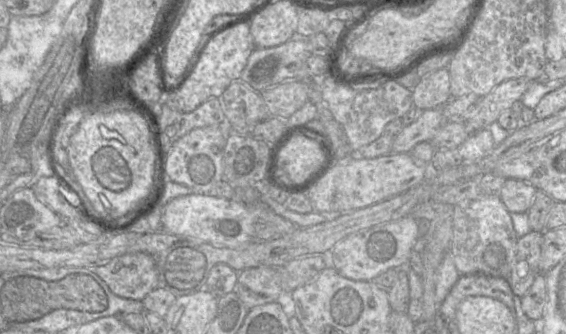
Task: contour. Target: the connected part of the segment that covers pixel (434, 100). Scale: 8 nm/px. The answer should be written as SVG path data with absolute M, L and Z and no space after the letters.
M447 68L423 77L413 88L413 105L422 110L442 107L451 98L450 74Z

